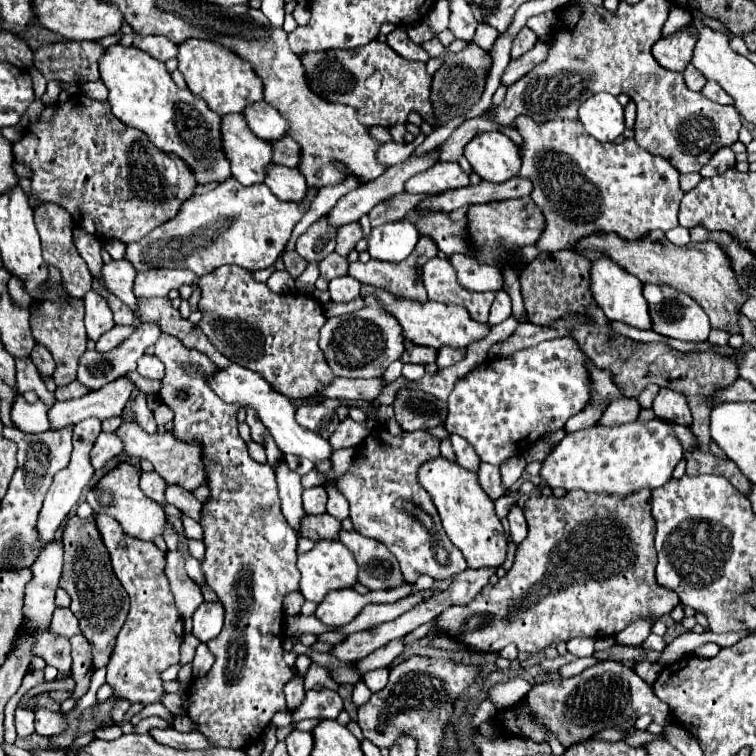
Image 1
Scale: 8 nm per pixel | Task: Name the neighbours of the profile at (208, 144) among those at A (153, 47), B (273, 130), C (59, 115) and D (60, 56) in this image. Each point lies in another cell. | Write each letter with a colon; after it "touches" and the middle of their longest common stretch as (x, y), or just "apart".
A: touches (148, 53)
B: apart
C: touches (153, 142)
D: touches (98, 64)

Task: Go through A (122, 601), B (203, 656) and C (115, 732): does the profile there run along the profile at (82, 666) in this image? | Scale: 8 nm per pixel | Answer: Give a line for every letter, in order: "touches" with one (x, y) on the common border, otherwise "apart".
A: touches (90, 649)
B: apart
C: apart

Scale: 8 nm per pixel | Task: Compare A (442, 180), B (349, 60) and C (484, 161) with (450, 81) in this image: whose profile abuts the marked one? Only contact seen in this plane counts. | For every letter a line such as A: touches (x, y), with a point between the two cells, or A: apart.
A: apart
B: touches (430, 102)
C: apart

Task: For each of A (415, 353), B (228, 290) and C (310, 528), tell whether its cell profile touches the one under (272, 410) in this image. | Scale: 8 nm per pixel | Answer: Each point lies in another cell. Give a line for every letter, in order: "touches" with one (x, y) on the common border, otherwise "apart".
A: apart
B: touches (266, 380)
C: apart

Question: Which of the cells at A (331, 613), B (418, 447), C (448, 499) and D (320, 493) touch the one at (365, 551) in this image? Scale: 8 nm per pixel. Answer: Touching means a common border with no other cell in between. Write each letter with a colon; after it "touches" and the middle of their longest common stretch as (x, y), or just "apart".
A: touches (388, 590)
B: touches (386, 547)
C: apart
D: apart

